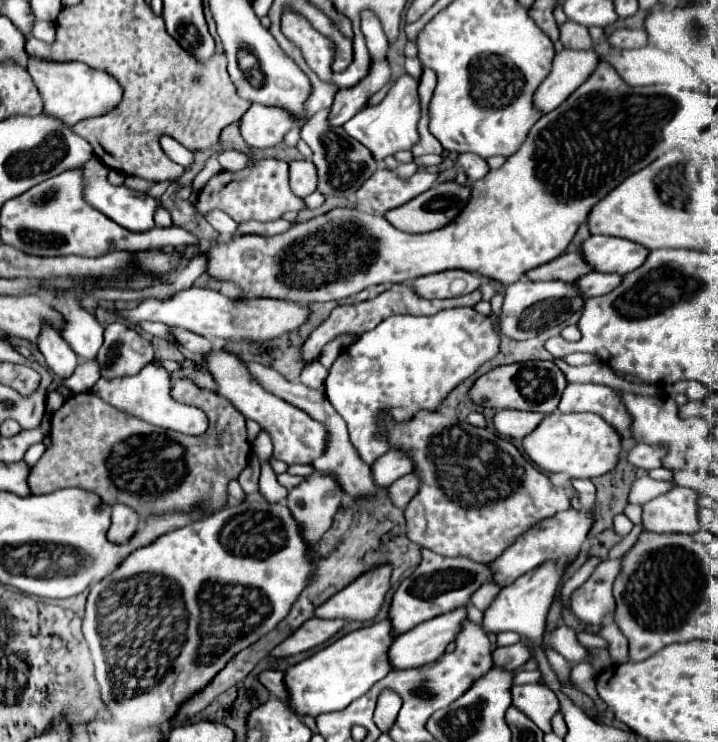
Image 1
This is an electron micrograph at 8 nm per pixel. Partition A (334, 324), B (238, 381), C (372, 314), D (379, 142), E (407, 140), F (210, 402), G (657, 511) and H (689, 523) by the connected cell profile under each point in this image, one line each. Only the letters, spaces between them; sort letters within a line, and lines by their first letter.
A C
B
D E
F
G H

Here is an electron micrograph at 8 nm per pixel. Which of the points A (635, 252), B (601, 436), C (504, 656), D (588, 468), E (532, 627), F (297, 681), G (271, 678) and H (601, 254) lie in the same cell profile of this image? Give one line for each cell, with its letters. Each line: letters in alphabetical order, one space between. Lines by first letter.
A H
B D
C
E
F
G

